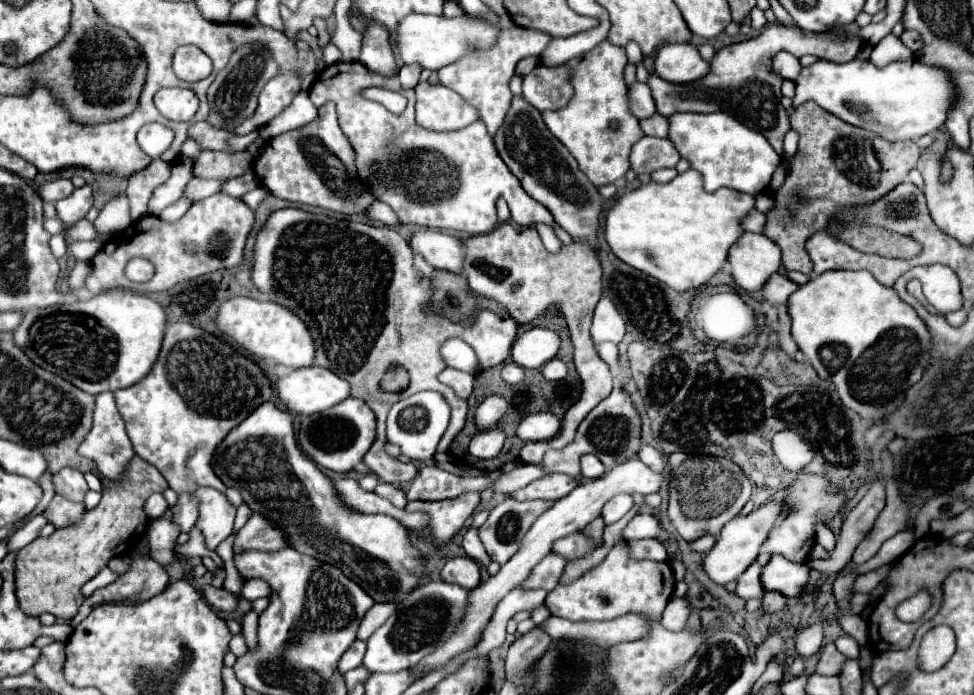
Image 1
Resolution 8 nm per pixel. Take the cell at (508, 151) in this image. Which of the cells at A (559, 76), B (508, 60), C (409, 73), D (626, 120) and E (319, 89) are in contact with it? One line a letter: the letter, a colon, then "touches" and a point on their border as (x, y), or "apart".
A: touches (530, 104)
B: touches (505, 115)
C: apart
D: touches (568, 150)
E: touches (521, 183)

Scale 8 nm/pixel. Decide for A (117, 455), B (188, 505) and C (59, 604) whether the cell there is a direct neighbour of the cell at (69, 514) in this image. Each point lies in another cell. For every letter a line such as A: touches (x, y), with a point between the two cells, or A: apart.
A: apart
B: apart
C: touches (72, 524)

